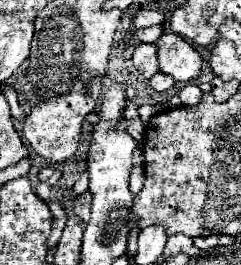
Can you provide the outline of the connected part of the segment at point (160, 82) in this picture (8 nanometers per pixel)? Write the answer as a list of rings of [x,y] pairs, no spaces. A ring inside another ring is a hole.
[[[158,72],[158,74],[154,74],[154,76],[150,78],[150,84],[152,84],[152,88],[154,88],[156,92],[166,92],[166,90],[172,88],[176,82],[172,80],[172,76],[164,76],[162,72]]]

